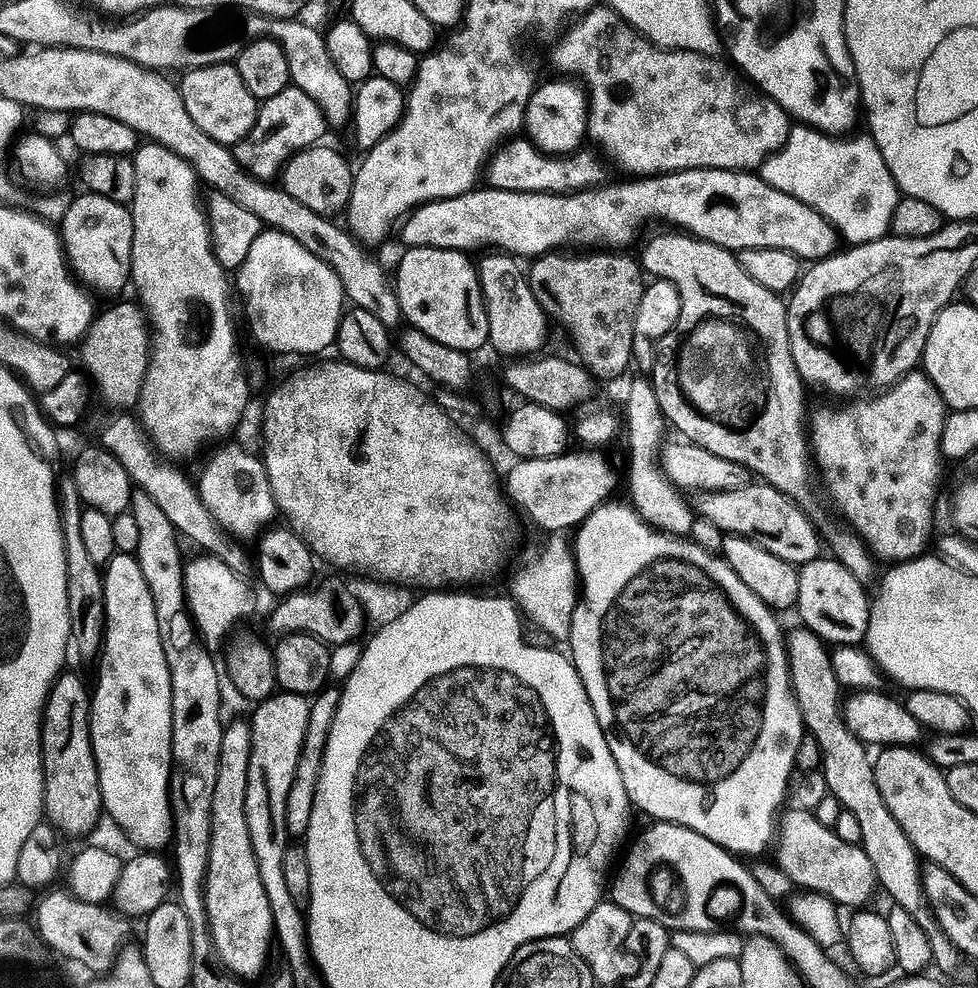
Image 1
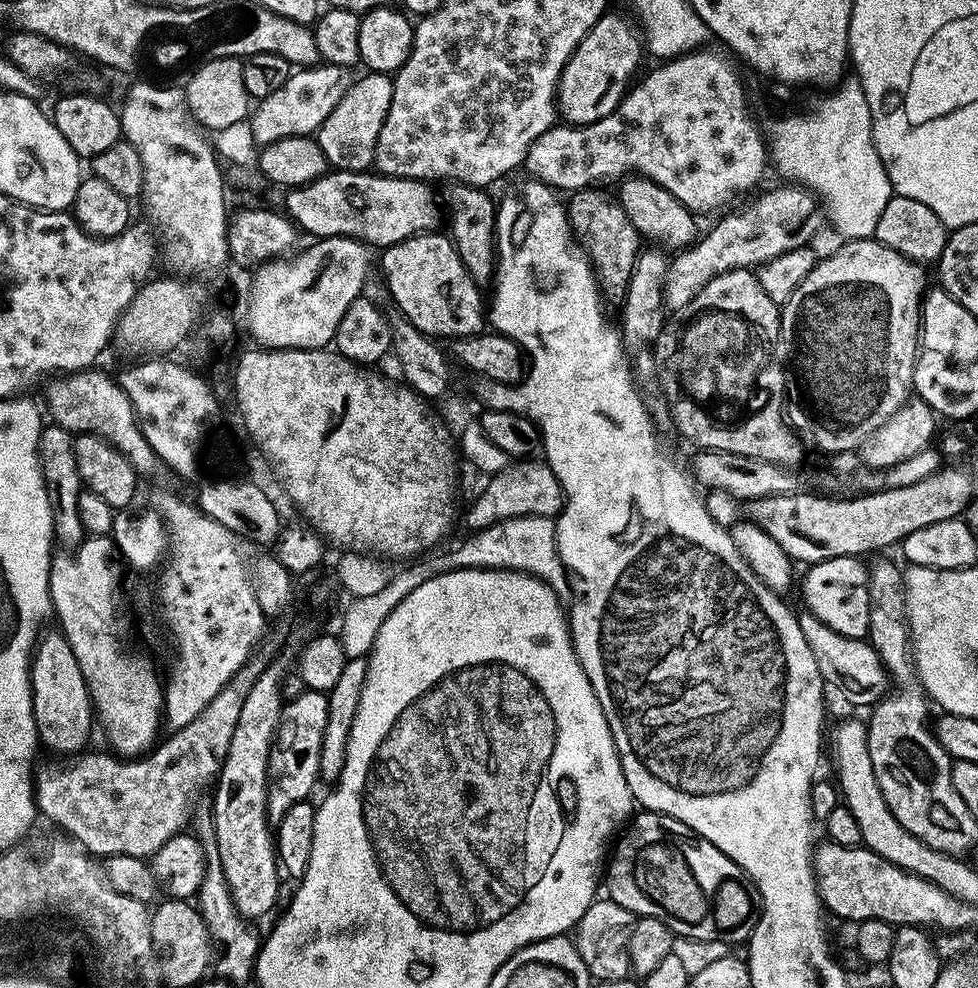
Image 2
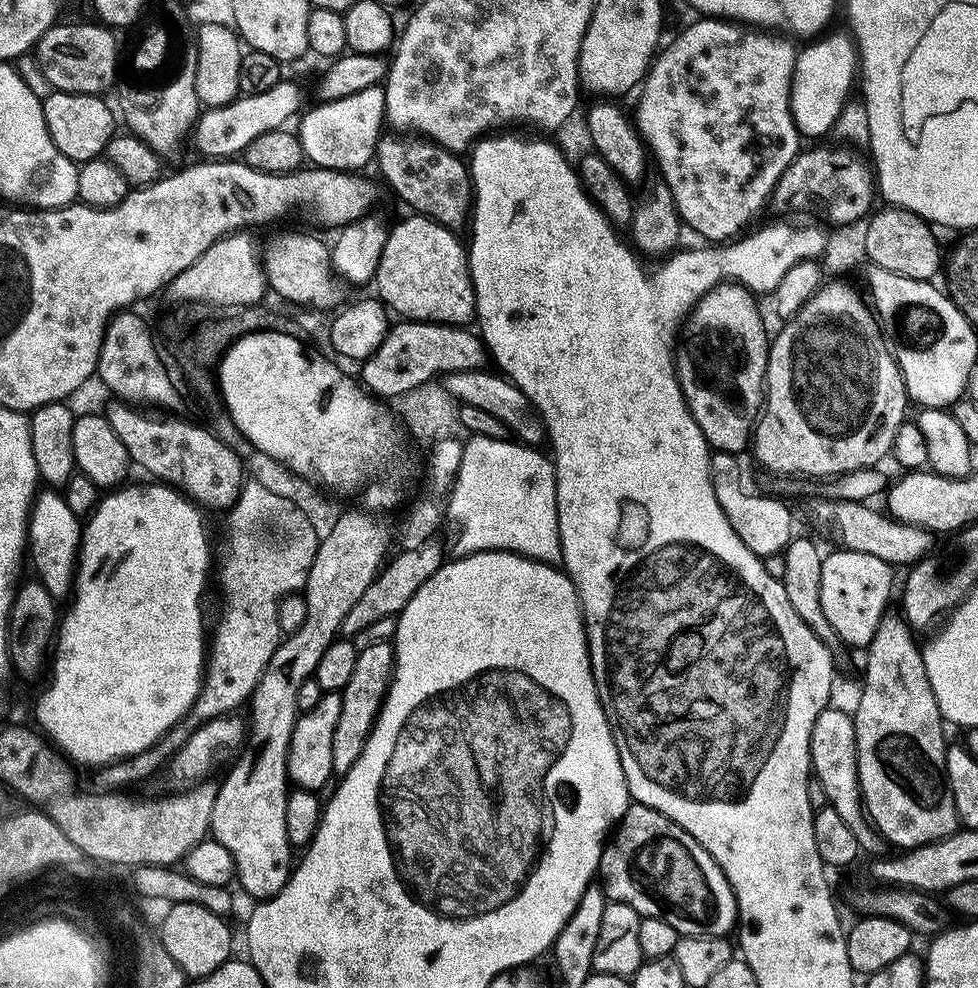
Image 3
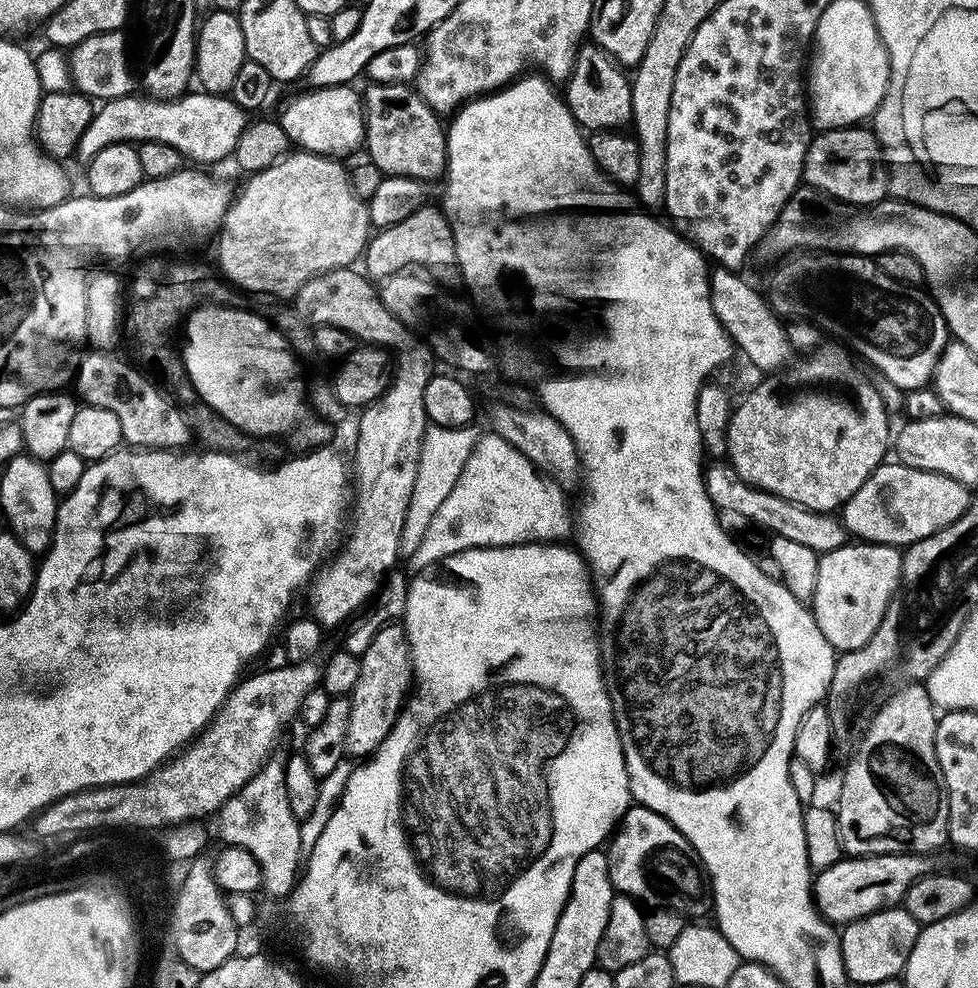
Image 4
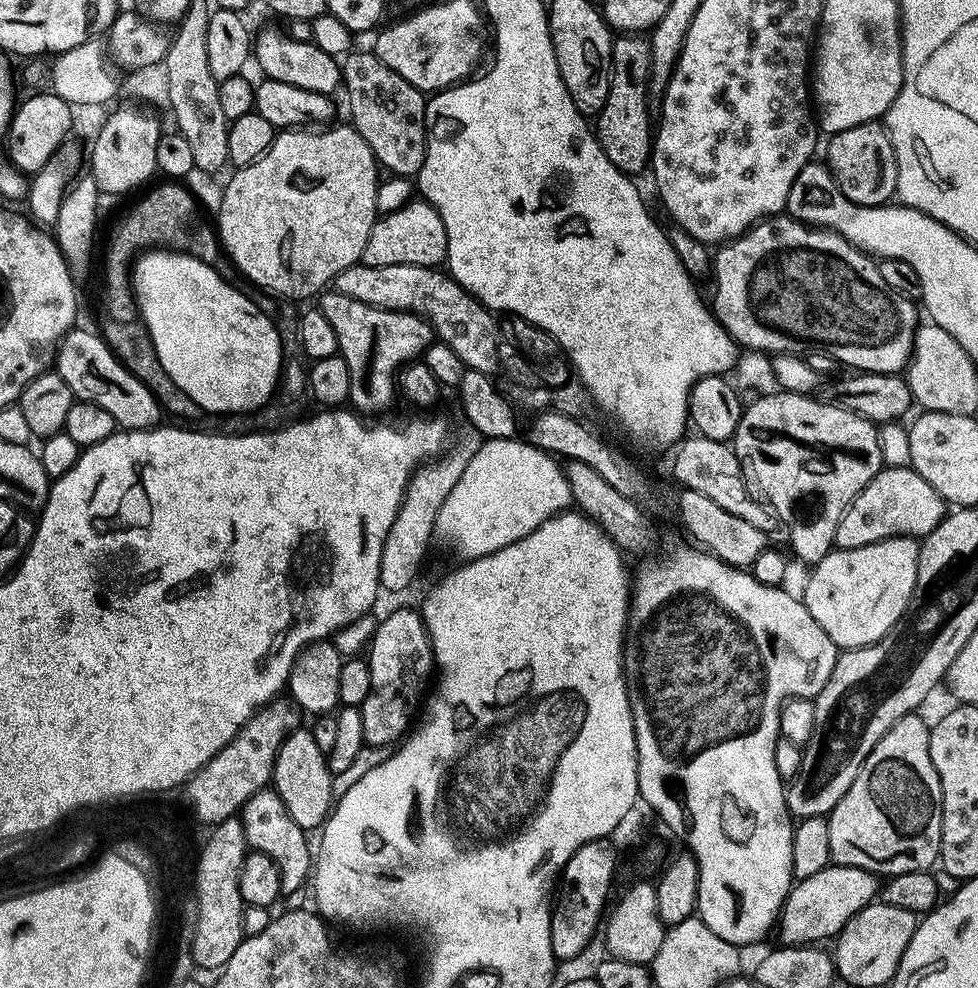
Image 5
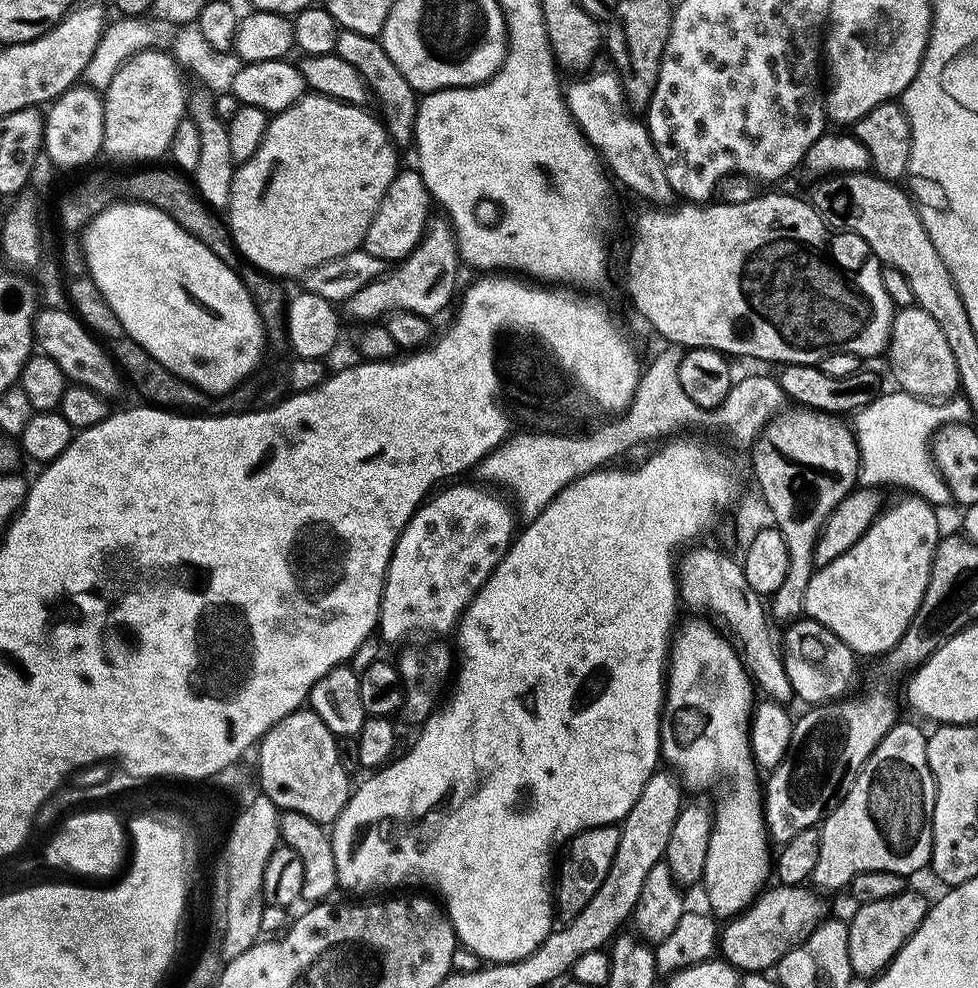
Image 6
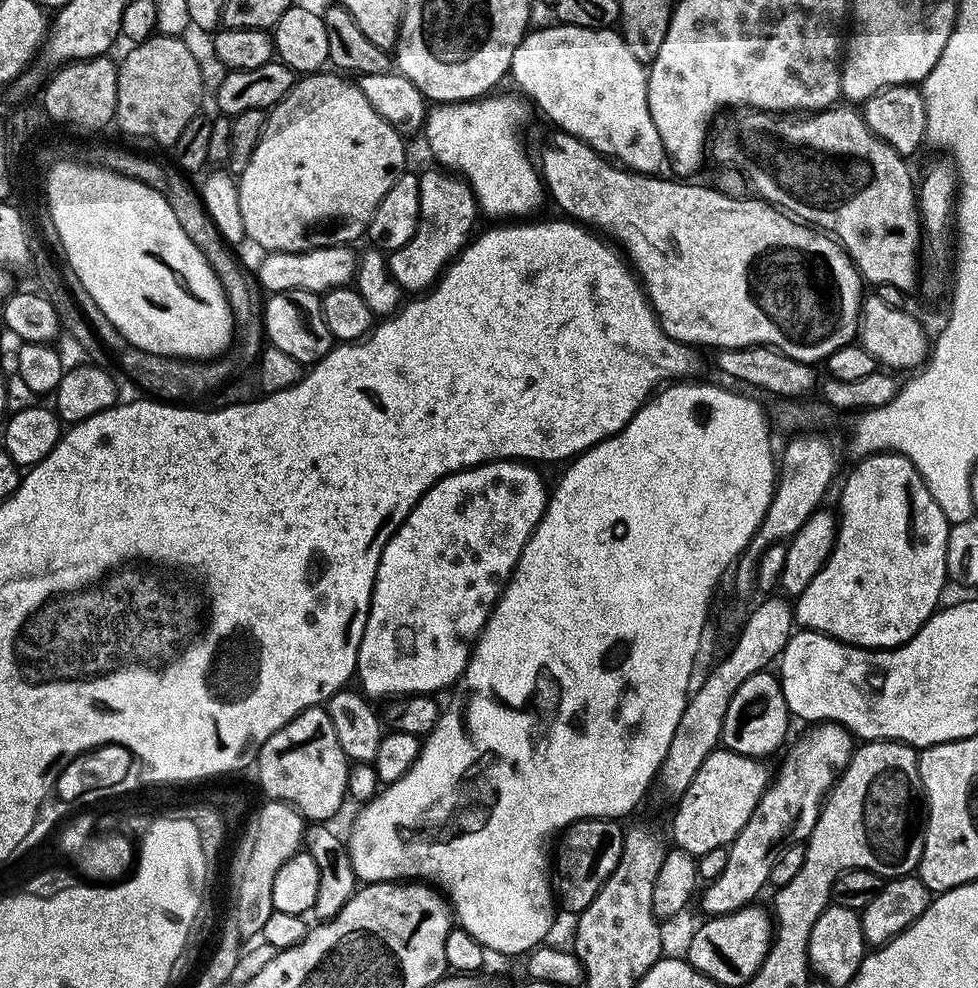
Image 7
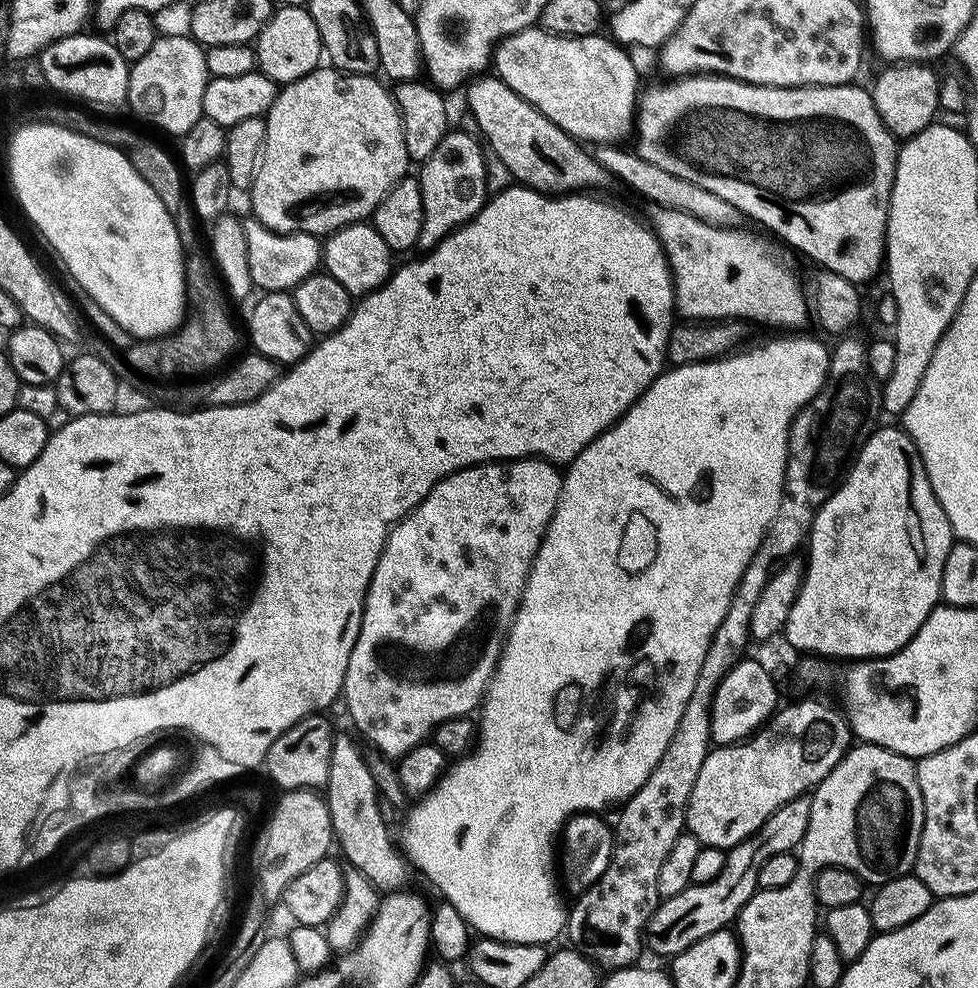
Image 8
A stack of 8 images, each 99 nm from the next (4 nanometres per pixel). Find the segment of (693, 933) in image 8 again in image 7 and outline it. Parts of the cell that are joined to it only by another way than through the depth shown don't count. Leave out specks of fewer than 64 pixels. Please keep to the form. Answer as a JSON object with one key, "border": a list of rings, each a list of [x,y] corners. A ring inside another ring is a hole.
{"border":[[[838,722],[831,723],[810,729],[796,745],[793,743],[787,749],[788,757],[780,773],[777,776],[775,773],[769,783],[758,810],[754,810],[742,834],[738,834],[736,841],[727,849],[724,871],[713,879],[716,881],[708,889],[703,889],[702,900],[704,896],[704,908],[709,917],[729,916],[755,905],[764,887],[767,889],[772,883],[772,871],[780,853],[789,846],[803,845],[812,837],[814,826],[818,826],[818,818],[836,781],[851,766],[854,755],[851,731]]]}

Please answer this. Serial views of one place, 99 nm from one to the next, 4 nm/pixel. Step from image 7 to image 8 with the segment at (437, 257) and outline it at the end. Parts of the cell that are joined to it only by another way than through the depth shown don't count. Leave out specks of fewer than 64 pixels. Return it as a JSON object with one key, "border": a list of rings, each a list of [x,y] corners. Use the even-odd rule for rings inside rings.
{"border":[[[449,131],[442,146],[438,146],[438,150],[434,150],[434,154],[430,154],[430,158],[419,165],[418,179],[422,186],[422,206],[424,207],[424,221],[419,243],[421,249],[436,248],[446,238],[465,228],[483,210],[490,199],[489,157],[486,155],[485,145],[475,135],[473,136],[468,132]]]}

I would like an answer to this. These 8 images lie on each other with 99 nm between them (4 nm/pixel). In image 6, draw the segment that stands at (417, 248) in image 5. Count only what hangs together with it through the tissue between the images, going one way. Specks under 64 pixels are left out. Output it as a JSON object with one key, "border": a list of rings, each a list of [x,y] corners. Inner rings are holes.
{"border":[[[401,170],[394,178],[390,190],[386,190],[386,198],[381,202],[378,214],[374,214],[374,222],[370,222],[370,234],[366,234],[363,251],[385,262],[407,260],[412,251],[424,241],[433,215],[432,208],[434,201],[423,175],[416,170]]]}

